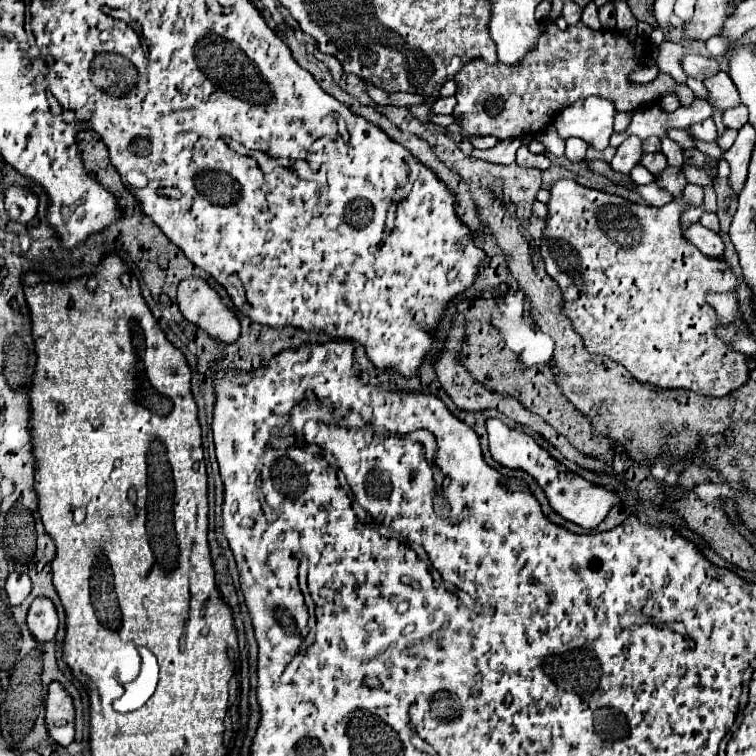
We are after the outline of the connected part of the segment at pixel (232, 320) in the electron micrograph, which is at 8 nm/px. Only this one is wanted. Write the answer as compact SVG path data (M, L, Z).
M185 277L181 281L181 295L177 295L177 303L181 307L183 317L189 323L201 327L213 341L217 341L217 343L235 343L239 339L239 333L241 333L239 317L233 311L229 311L229 307L225 307L225 303L217 295L217 291L205 279Z

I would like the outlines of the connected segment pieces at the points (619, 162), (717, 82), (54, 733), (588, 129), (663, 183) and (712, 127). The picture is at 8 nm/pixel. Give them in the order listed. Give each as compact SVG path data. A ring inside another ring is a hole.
M635 135L627 137L627 139L619 145L617 155L615 155L613 161L611 161L613 171L623 173L623 175L629 175L631 169L633 169L633 167L637 165L637 161L641 159L641 153L643 153L643 149L641 149L641 139L635 137Z
M719 71L717 75L713 75L709 79L703 79L703 85L709 91L709 103L717 109L733 109L741 103L735 83L723 71Z
M53 681L47 689L45 727L57 745L67 747L73 741L73 735L75 735L73 701L57 681Z
M587 97L569 105L559 119L555 119L555 127L563 139L579 137L595 149L605 149L613 133L613 117L613 103L599 97Z
M667 165L661 173L655 175L655 183L657 183L663 191L671 193L673 199L679 199L679 197L683 195L683 189L685 189L685 185L687 185L687 179L685 179L685 175L683 175L683 171L681 171L679 167Z
M705 119L701 123L695 123L691 127L691 131L695 133L695 137L699 137L703 141L715 141L717 139L717 125L713 119Z

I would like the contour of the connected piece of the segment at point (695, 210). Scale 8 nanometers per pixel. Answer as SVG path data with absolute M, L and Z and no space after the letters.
M697 205L697 207L687 207L683 213L681 213L681 219L679 219L679 223L681 223L681 231L685 231L687 227L691 227L693 223L697 223L699 221L699 217L703 215L703 205Z

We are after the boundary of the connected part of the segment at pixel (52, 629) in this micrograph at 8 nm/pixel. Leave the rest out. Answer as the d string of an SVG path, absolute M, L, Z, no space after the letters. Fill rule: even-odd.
M35 597L27 613L27 627L35 637L35 641L39 643L51 641L57 633L57 625L59 619L53 603L47 597Z

